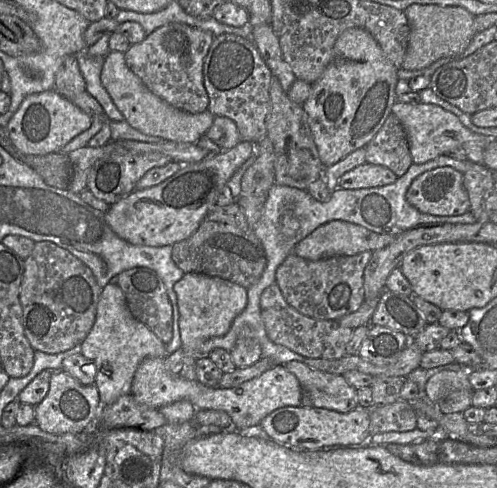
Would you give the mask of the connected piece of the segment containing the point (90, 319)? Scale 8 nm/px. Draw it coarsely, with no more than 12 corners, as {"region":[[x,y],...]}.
{"region":[[51,241],[24,260],[19,300],[35,351],[91,331],[92,270]]}

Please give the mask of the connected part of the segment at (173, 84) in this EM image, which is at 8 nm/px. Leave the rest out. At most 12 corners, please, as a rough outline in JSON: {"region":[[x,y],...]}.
{"region":[[171,23],[125,52],[172,106],[208,109],[203,66],[215,36]]}

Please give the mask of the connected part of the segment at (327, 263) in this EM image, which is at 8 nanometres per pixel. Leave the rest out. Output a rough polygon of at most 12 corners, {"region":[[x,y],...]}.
{"region":[[373,251],[289,254],[275,282],[301,314],[338,320],[365,300]]}

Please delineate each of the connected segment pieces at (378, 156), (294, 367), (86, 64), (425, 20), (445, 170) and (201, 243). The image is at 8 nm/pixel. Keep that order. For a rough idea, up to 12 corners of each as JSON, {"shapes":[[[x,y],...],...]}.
{"shapes":[[[389,115],[365,149],[367,163],[398,177],[413,163],[407,134]],[[296,360],[284,366],[299,380],[301,406],[340,413],[357,407],[343,375]],[[75,55],[86,91],[99,102],[110,120],[124,121],[101,82],[105,57]],[[412,4],[402,65],[461,54],[477,34],[462,7]],[[449,166],[415,178],[406,200],[434,216],[470,210],[463,174]],[[237,203],[172,245],[184,273],[246,289],[267,264]]]}

